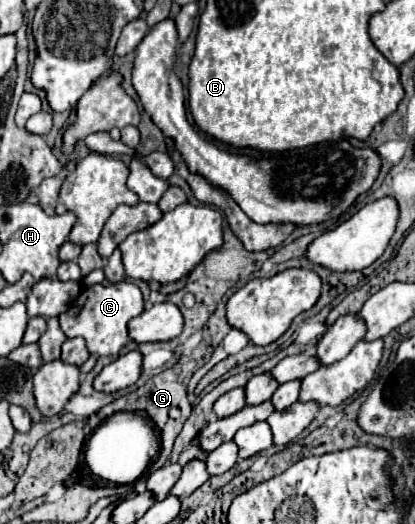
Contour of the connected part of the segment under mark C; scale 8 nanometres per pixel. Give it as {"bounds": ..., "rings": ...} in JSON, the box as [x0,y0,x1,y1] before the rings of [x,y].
{"bounds":[60,281,144,355],"rings":[[[120,281],[114,285],[90,285],[78,295],[78,301],[60,315],[66,337],[82,337],[92,355],[118,355],[128,343],[128,321],[144,311],[144,299],[136,283]]]}

